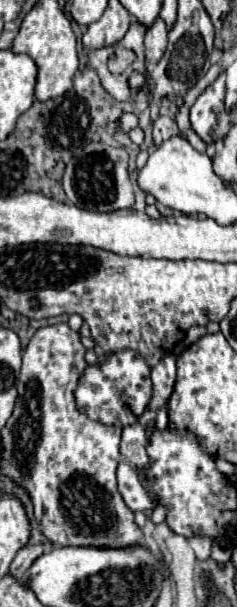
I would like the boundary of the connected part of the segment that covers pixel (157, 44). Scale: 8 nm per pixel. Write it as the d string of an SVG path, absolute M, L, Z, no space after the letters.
M158 18L156 24L152 28L148 28L146 38L144 38L144 48L146 48L146 62L148 64L156 64L164 50L166 50L166 40L168 40L168 30L164 26L164 22Z

